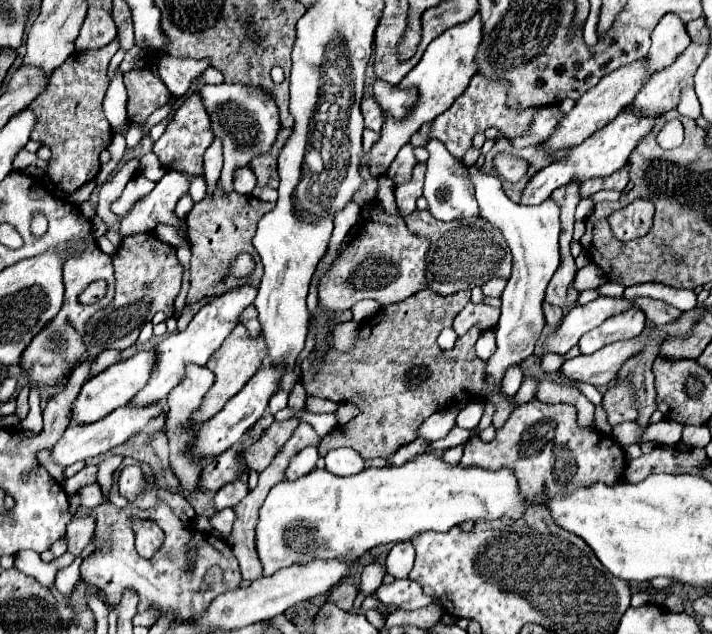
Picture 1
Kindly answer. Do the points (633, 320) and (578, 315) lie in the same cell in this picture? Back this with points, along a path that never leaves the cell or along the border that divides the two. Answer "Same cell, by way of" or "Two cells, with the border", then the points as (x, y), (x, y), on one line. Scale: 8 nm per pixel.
Two cells, with the border (578, 344), (583, 334), (599, 327), (607, 318), (638, 308)

